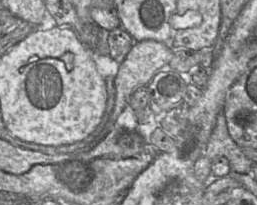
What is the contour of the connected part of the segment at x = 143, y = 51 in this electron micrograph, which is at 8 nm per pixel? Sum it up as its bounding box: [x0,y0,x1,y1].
[110,40,171,121]

